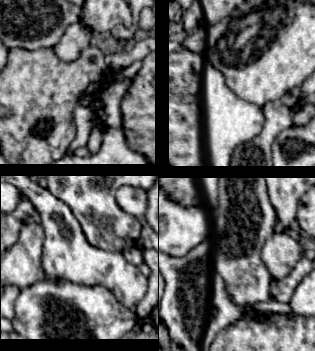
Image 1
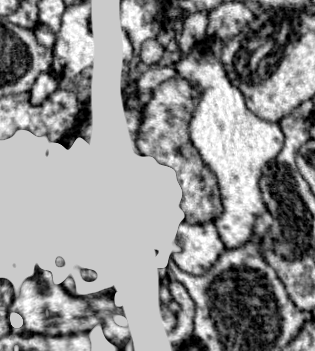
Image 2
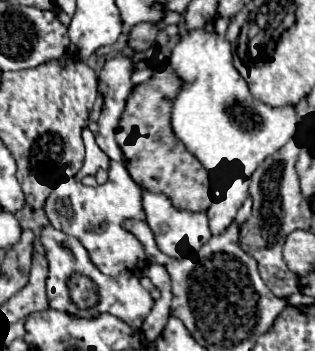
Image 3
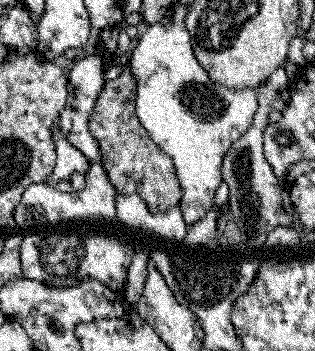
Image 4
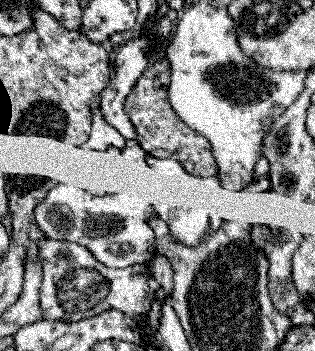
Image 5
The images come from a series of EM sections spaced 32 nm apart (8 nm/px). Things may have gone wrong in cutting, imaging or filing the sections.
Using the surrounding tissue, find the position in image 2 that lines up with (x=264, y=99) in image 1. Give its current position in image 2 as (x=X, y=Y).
(x=277, y=116)

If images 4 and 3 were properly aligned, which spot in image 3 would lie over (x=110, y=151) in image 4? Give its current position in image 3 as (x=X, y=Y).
(x=136, y=159)

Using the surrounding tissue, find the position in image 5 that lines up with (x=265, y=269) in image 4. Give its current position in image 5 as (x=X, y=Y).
(x=287, y=337)

